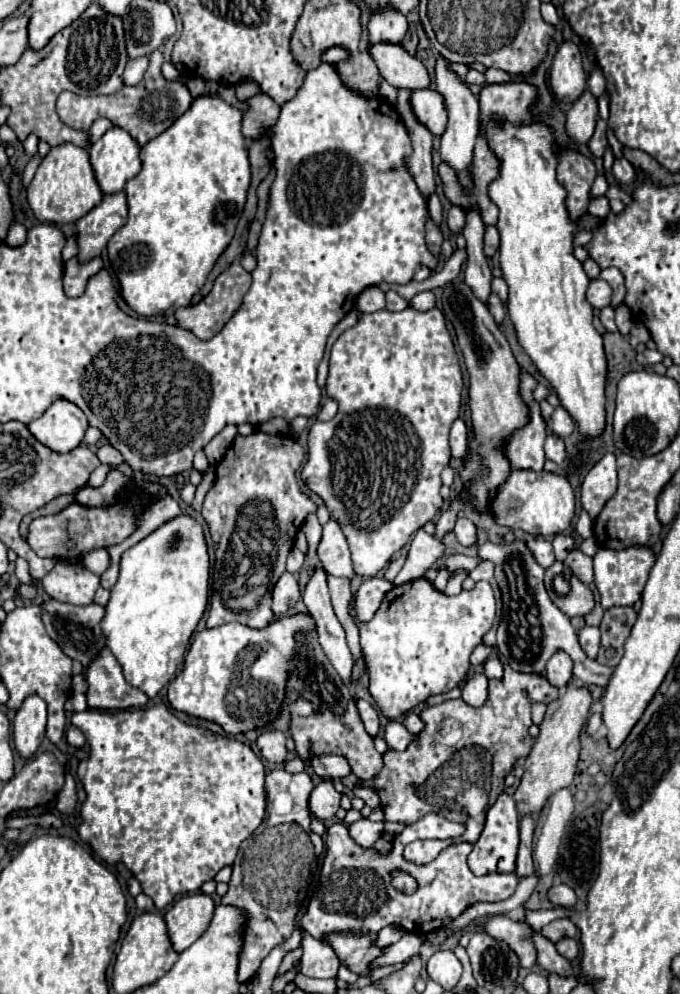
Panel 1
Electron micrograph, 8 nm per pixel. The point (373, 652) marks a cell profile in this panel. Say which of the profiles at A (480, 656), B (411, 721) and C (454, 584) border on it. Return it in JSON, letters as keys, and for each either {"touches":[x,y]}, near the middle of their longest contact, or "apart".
{"A":{"touches":[471,653]},"B":{"touches":[407,713]},"C":{"touches":[452,595]}}

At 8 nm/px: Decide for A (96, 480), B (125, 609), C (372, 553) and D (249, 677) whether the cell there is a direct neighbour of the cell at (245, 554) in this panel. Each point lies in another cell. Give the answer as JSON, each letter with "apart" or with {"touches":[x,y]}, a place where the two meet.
{"A":"apart","B":{"touches":[209,592]},"C":{"touches":[301,467]},"D":{"touches":[241,624]}}

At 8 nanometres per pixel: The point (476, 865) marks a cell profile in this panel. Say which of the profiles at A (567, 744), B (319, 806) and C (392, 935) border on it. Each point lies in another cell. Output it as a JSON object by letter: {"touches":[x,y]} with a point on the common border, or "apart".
{"A":{"touches":[515,805]},"B":"apart","C":"apart"}

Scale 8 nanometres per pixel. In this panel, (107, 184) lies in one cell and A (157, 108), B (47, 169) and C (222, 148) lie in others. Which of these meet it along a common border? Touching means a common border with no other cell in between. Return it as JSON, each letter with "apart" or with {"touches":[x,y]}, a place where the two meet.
{"A":{"touches":[129,134]},"B":{"touches":[94,173]},"C":{"touches":[139,171]}}

